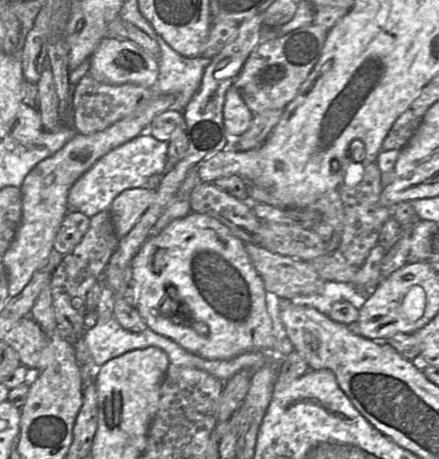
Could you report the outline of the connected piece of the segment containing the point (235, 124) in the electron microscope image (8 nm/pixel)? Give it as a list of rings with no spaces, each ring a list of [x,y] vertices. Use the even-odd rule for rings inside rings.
[[[231,86],[225,94],[223,106],[223,123],[226,133],[231,138],[238,138],[249,128],[252,117],[252,113],[239,93]]]

